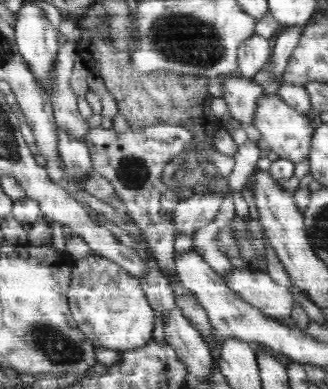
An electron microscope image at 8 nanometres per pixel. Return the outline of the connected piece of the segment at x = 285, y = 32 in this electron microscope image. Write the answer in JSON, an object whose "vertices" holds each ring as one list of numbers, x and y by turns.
{"vertices":[[292,25,279,30,272,39,271,59,265,68,258,71,253,80,262,88,266,88,274,76,280,77,284,72,294,48,298,46,298,38,302,36,305,25]]}

